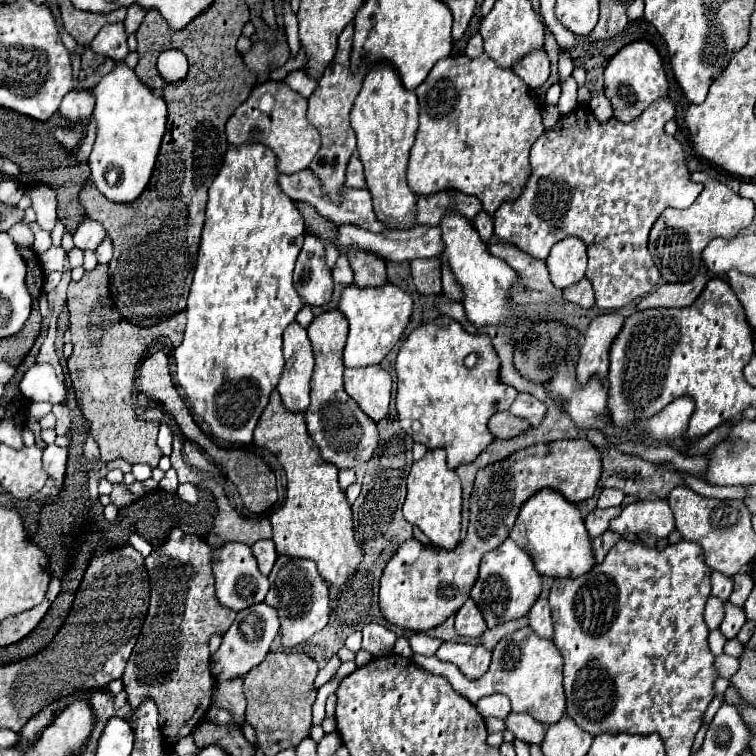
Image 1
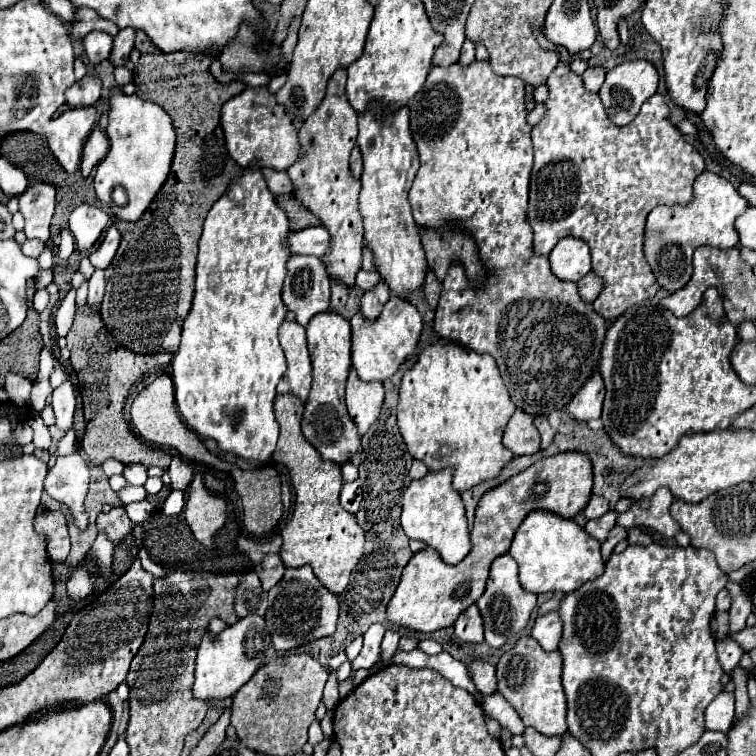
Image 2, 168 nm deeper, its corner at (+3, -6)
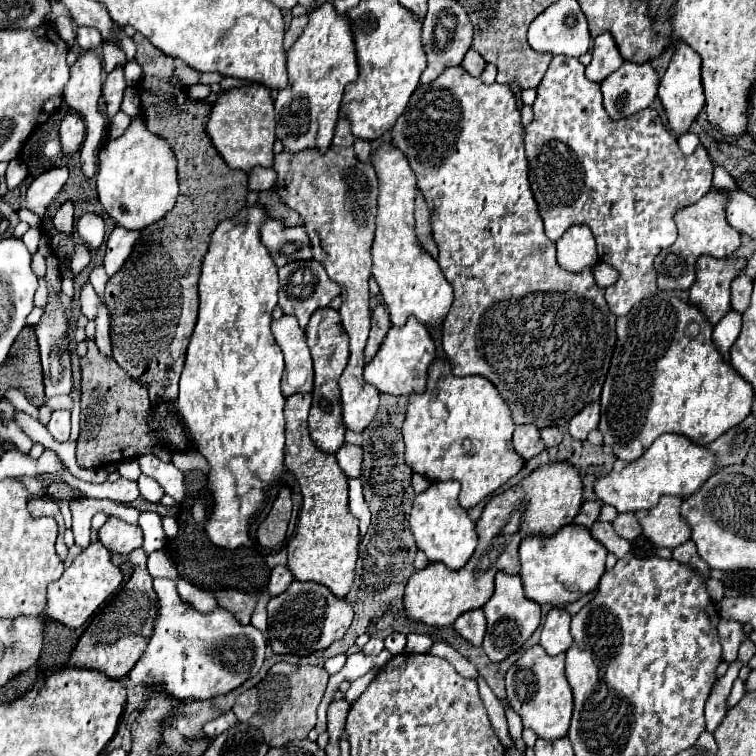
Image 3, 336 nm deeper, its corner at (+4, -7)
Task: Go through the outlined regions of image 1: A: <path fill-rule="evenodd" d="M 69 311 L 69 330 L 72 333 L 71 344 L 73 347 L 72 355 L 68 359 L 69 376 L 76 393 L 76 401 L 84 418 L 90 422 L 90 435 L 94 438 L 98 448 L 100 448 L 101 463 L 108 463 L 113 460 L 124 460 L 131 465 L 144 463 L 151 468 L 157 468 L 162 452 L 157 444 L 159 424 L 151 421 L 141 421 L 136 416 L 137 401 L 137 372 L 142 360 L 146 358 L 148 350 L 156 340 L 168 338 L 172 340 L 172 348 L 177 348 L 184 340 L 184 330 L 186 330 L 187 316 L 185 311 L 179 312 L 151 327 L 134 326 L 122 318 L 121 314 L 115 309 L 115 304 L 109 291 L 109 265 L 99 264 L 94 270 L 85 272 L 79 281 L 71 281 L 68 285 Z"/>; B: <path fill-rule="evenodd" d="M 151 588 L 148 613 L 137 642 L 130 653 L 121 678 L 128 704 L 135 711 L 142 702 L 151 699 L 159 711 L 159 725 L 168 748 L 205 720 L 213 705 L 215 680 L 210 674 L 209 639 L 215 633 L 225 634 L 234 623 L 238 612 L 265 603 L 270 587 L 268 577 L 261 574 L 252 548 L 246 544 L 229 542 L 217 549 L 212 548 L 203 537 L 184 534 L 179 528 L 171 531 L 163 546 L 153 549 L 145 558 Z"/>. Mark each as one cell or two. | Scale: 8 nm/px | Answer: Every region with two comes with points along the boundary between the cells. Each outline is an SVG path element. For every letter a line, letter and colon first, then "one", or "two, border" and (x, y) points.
A: one
B: two, border (212, 548), (210, 550), (212, 555), (211, 565), (216, 597), (222, 604), (237, 612)

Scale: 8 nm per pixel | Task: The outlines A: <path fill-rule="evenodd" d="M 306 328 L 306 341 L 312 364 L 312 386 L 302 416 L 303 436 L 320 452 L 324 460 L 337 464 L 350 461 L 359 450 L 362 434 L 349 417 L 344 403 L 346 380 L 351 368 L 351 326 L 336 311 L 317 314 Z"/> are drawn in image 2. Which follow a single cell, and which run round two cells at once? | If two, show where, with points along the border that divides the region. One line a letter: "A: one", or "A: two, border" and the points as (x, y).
A: one

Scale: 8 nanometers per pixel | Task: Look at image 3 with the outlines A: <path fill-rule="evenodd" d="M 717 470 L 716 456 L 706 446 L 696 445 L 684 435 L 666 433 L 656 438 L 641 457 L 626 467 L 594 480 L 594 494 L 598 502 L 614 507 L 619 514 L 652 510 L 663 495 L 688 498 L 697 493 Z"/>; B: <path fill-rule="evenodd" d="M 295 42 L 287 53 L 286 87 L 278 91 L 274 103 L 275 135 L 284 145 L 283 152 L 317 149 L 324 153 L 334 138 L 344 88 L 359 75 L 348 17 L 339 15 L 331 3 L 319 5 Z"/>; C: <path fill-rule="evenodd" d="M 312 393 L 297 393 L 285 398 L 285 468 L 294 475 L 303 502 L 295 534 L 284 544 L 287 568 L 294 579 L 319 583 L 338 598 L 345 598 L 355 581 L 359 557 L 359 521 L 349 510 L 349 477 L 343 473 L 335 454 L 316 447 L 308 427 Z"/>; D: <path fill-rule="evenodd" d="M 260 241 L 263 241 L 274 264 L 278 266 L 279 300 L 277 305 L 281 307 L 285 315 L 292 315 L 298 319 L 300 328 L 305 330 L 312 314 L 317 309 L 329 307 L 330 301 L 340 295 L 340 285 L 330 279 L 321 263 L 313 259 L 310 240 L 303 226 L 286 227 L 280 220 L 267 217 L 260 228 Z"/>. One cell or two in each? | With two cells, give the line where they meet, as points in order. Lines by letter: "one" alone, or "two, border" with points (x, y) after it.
A: one
B: one
C: one
D: two, border (312, 258), (292, 260), (278, 268)

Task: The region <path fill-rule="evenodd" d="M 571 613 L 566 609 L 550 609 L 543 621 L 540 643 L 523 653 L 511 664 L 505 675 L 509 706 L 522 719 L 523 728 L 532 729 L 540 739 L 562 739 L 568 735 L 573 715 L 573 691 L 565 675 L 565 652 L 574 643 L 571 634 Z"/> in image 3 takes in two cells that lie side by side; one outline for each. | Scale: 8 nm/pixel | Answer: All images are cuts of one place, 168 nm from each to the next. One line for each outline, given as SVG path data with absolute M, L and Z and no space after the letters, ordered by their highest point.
M558 607L550 609L546 615L539 645L548 655L556 656L565 653L574 643L571 634L572 617L566 609Z
M537 644L511 664L505 675L509 706L522 719L523 728L532 729L540 739L562 739L568 735L573 715L573 691L565 675L566 654L550 656Z

